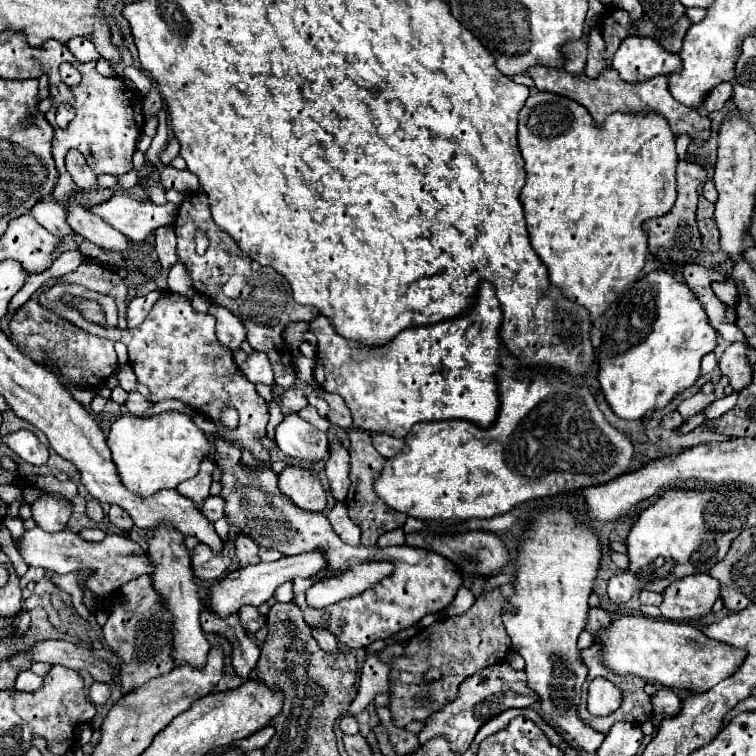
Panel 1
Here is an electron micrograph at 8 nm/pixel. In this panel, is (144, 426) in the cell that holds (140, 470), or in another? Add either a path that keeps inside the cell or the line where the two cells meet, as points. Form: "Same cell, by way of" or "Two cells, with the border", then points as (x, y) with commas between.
Same cell, by way of (142, 448)

